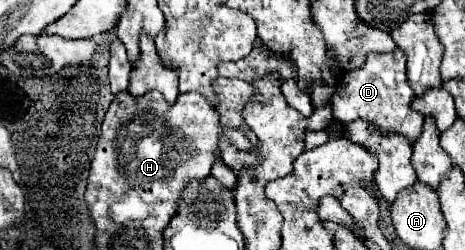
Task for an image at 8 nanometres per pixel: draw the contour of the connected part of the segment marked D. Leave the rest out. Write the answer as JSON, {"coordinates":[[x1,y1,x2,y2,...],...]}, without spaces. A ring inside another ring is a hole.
{"coordinates":[[398,47,392,53,370,53,360,69,346,73,332,95,332,111,338,121,348,123,364,119,374,123,382,133,400,133,406,139,416,141,422,133,424,117,410,107,412,97,414,93,406,77,404,51]]}

